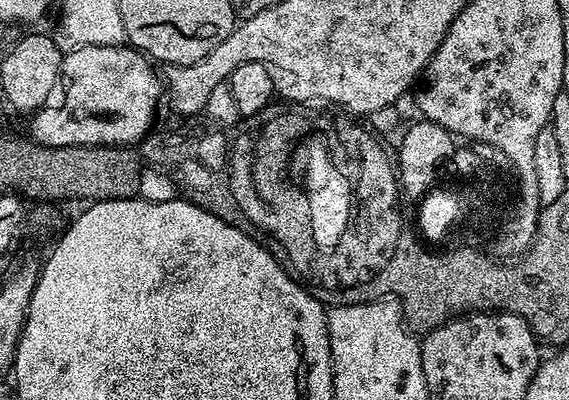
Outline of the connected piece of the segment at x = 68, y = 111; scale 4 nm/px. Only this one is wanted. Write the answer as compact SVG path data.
M124 44L115 46L83 46L78 49L66 52L61 58L61 75L60 84L65 85L65 94L61 97L61 106L56 109L53 103L46 103L32 114L33 122L27 130L28 136L39 142L40 145L46 145L54 149L55 147L67 147L68 145L115 145L118 147L133 147L145 140L147 134L154 128L153 116L157 113L157 100L163 97L163 81L155 70L154 62L146 57L144 53L132 48L126 47Z

